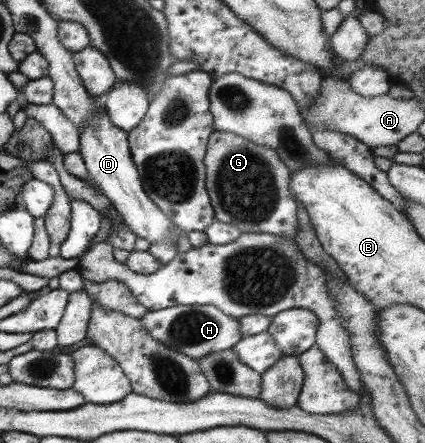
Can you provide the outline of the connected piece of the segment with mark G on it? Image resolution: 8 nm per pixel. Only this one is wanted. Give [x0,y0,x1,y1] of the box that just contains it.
[203,131,296,240]

